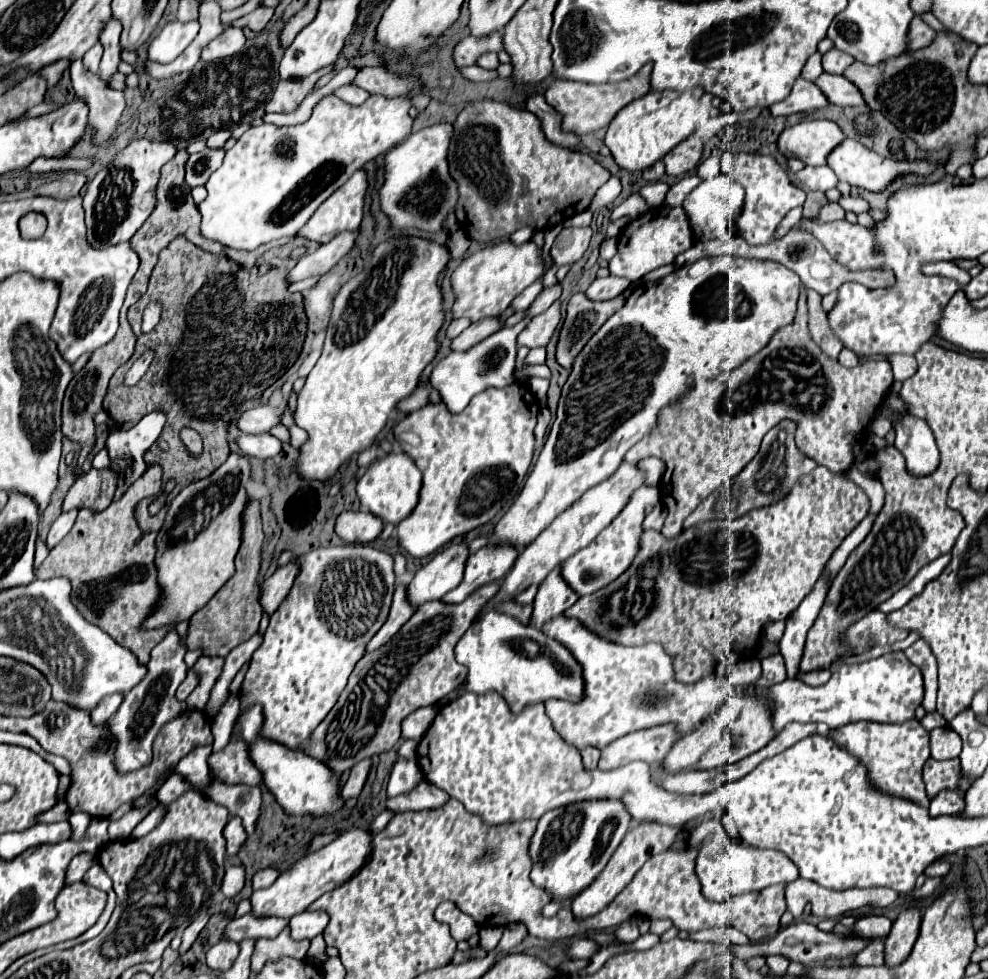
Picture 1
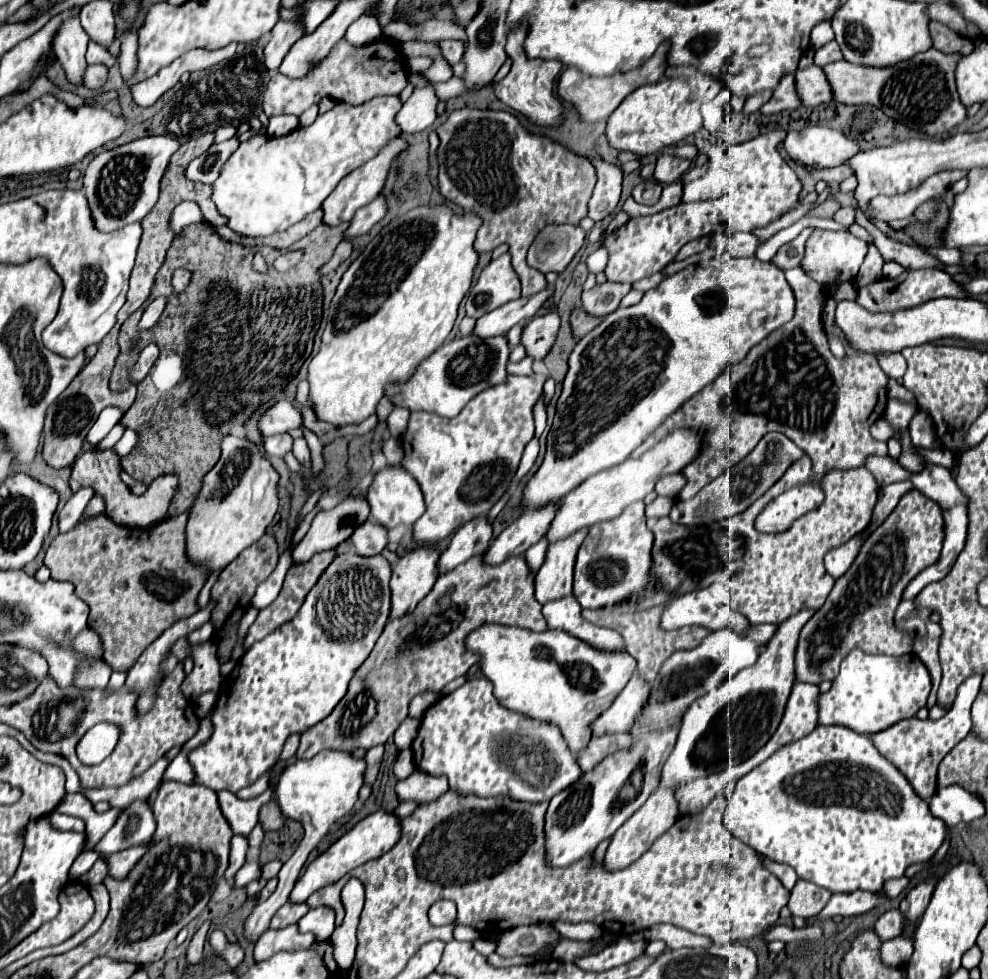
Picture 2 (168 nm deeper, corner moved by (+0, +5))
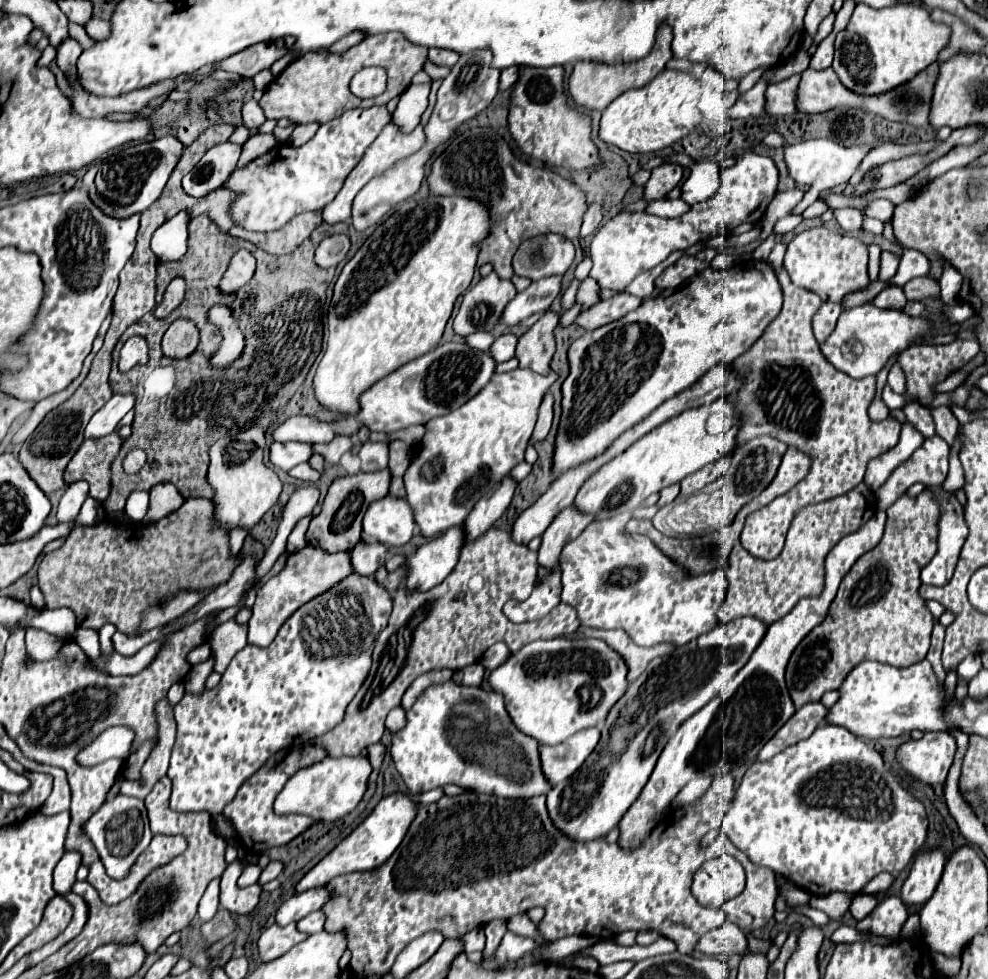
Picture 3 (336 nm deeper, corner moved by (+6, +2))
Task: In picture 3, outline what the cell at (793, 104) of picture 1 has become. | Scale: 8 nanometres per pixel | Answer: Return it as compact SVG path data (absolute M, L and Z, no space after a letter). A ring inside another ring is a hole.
M763 78L757 80L757 84L741 94L737 102L727 110L729 118L757 118L763 114L763 92L767 88L767 82Z

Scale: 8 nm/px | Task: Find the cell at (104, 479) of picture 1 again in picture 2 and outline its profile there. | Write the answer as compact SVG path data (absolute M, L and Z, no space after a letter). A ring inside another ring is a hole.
M109 449L109 451L85 451L79 455L79 459L73 463L73 473L69 479L71 491L79 491L83 487L91 487L95 491L95 495L103 497L105 501L105 509L107 515L113 521L119 521L123 525L131 525L131 527L149 527L159 523L161 519L167 517L167 507L171 503L171 497L177 489L177 477L175 475L161 475L157 477L157 483L151 483L149 489L143 495L133 495L129 491L129 487L121 481L121 463L119 457Z

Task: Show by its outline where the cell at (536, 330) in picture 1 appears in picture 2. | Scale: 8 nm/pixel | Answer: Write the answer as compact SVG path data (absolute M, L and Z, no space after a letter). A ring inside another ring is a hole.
M549 311L545 315L535 315L525 327L521 335L521 343L535 361L543 359L551 349L559 331L559 315L557 311Z

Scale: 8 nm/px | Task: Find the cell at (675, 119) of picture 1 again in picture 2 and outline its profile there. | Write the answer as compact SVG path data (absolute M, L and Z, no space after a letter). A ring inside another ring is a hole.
M661 79L653 85L635 89L607 119L607 139L617 151L629 151L635 155L653 155L669 145L683 141L701 129L699 103L685 79Z

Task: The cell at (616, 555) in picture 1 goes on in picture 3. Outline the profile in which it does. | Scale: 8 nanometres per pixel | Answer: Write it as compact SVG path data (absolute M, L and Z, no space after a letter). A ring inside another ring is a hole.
M625 512L605 520L593 520L575 540L565 544L559 558L563 570L561 602L575 608L581 626L601 630L623 630L637 646L645 648L657 646L661 642L683 646L693 638L715 628L718 622L715 612L724 603L728 590L723 568L715 568L713 572L701 576L685 576L685 568L669 556L665 556L659 548L655 548L655 544L649 538L625 532L625 524L629 518L629 512Z

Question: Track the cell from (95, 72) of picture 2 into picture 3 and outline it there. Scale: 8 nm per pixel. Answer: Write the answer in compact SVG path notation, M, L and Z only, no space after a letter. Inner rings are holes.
M65 38L59 46L57 46L57 64L59 68L77 82L77 72L75 72L75 62L79 58L79 52L83 48L79 46L79 42L75 38Z

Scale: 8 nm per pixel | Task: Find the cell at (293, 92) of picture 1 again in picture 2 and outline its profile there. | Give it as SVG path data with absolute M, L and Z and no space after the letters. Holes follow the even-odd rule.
M343 39L335 45L335 49L331 49L325 61L319 63L315 71L309 73L309 77L289 79L287 75L275 73L263 95L263 111L267 113L267 117L285 113L299 117L313 103L319 103L321 97L333 97L351 105L359 105L371 101L377 95L399 95L405 85L407 85L407 69L403 65L401 53L391 41L379 39L365 47L355 47Z

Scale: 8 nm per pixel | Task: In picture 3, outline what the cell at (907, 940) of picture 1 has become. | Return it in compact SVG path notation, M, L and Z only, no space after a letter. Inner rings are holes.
M929 848L919 852L901 888L901 900L905 904L925 904L941 880L945 862L947 854L943 848Z

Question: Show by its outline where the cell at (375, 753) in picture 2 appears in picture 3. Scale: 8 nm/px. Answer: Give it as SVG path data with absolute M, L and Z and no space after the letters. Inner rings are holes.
M381 742L371 744L371 746L367 748L367 752L369 752L369 762L371 762L373 768L379 768L379 766L381 766L383 756L385 756L385 750L387 750L387 748L385 748Z

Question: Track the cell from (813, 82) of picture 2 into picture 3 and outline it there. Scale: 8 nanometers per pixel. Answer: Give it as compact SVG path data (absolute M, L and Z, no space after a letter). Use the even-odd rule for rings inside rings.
M799 74L773 82L765 90L765 114L769 116L791 116L797 114L795 108L795 90L799 84Z

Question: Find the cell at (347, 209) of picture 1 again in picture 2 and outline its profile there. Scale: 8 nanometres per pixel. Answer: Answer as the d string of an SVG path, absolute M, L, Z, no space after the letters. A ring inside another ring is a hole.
M397 137L395 141L389 141L377 157L373 157L371 161L367 161L365 165L361 165L359 169L355 169L351 175L343 177L343 179L339 181L339 185L333 189L333 193L323 201L323 207L321 207L321 209L323 209L323 223L329 225L329 227L335 227L335 225L339 225L339 223L351 221L351 217L355 215L357 209L369 205L369 203L379 195L379 191L381 191L381 187L383 187L383 183L385 183L385 175L387 175L387 169L389 169L389 165L391 165L391 161L393 161L405 147L407 147L405 141L403 141L401 137Z

